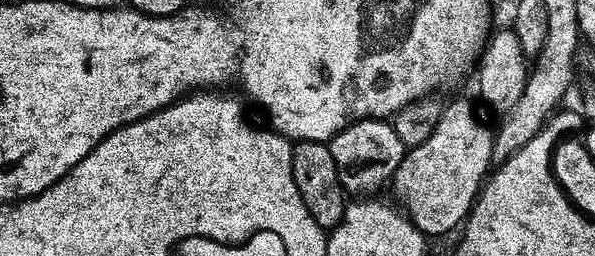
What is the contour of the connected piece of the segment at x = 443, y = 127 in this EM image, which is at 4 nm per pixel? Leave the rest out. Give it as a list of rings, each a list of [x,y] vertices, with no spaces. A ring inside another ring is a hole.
[[[453,100],[447,106],[442,107],[441,117],[427,142],[406,151],[403,162],[395,170],[391,181],[391,189],[397,195],[396,203],[407,213],[413,225],[419,229],[426,238],[433,236],[445,236],[448,232],[456,233],[464,225],[469,211],[477,201],[477,194],[481,185],[485,183],[491,172],[493,159],[494,133],[489,132],[481,125],[477,112],[465,100]]]

